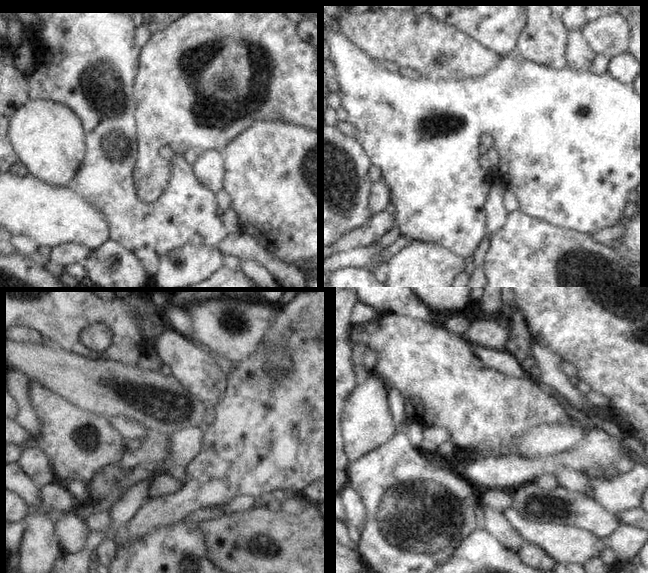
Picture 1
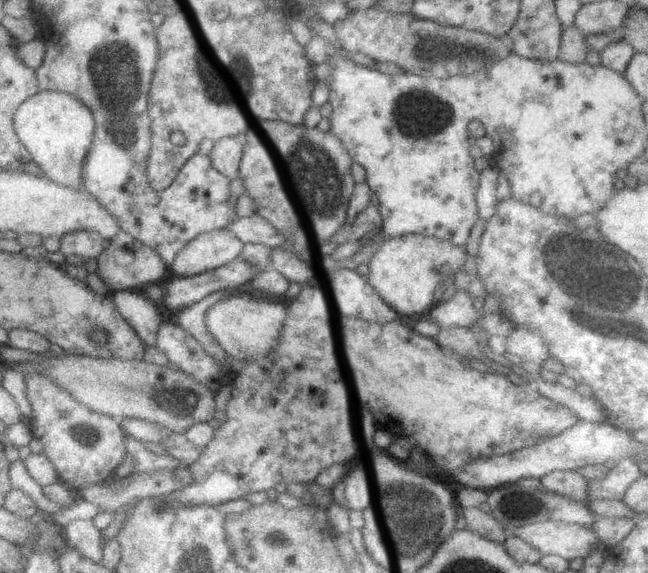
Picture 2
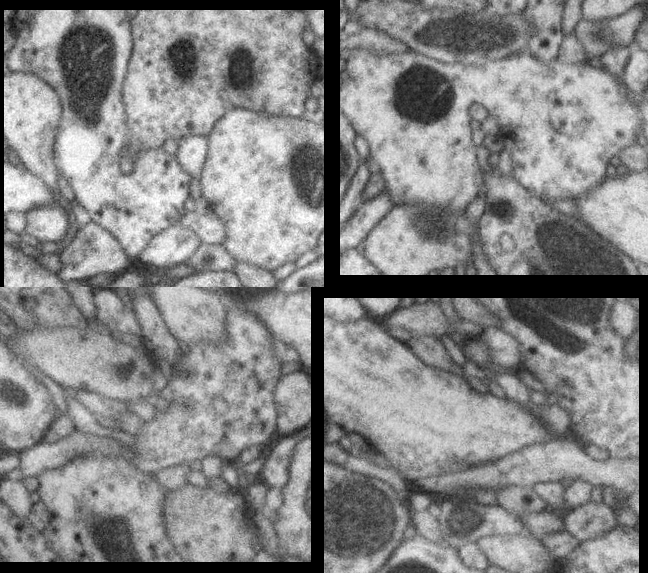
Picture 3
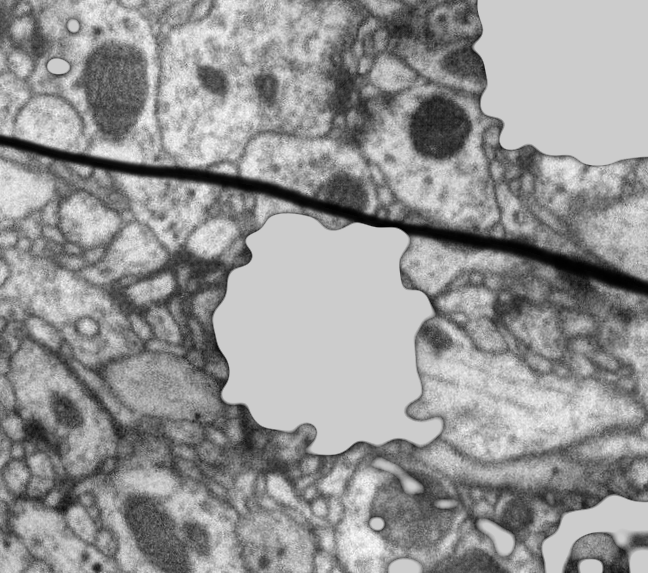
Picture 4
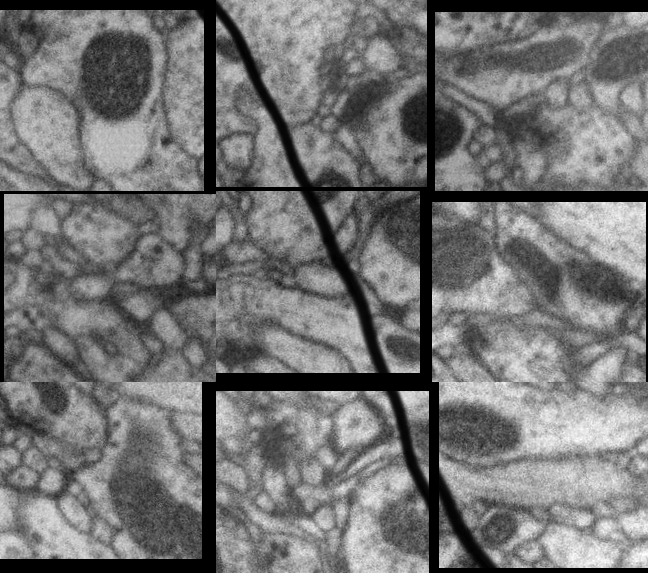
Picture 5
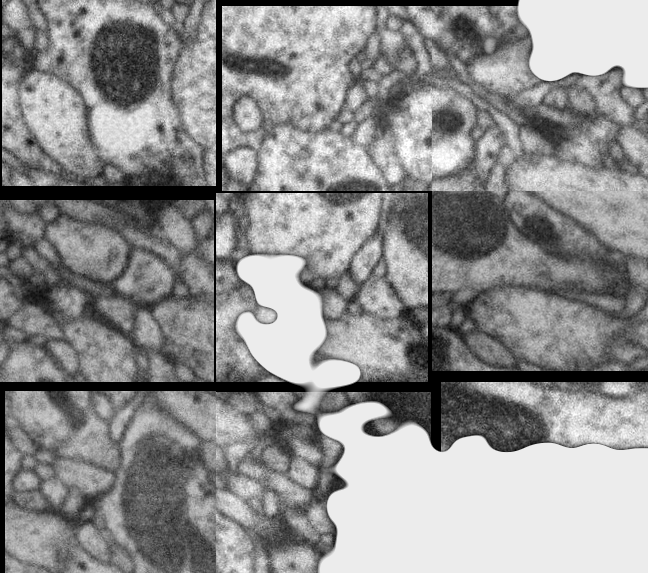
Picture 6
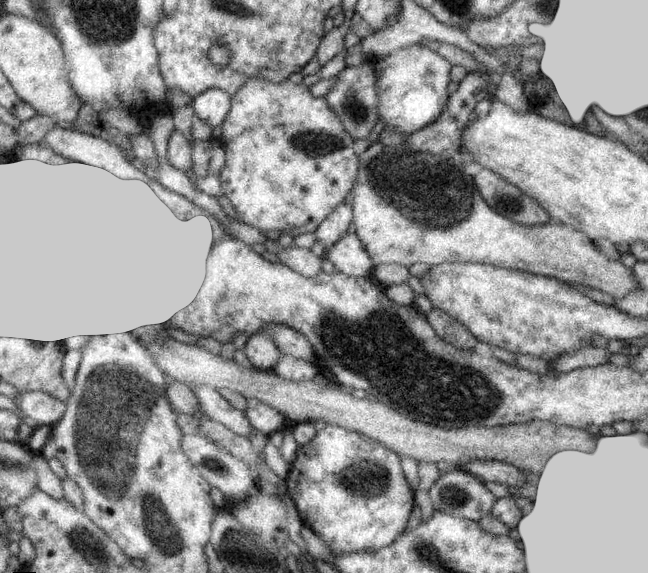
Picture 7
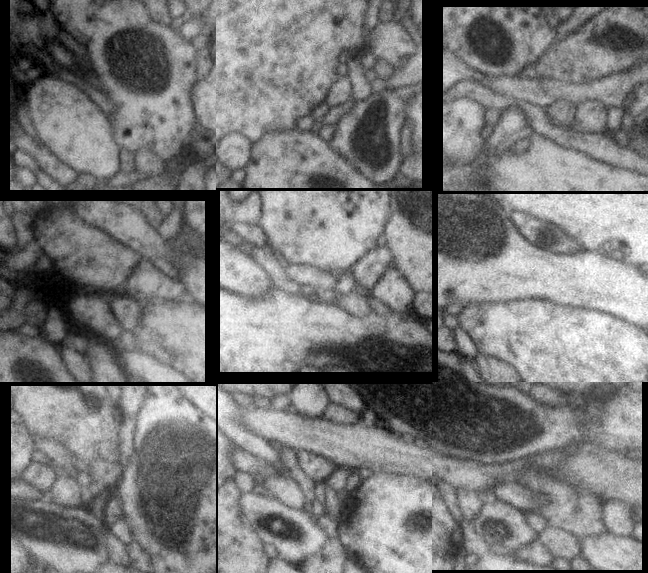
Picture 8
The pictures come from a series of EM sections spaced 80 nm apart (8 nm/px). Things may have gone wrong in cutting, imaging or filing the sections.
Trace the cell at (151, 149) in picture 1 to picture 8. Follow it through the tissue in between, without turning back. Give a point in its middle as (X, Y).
(266, 51)

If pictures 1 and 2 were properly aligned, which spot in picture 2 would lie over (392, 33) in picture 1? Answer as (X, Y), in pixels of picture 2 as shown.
(376, 28)

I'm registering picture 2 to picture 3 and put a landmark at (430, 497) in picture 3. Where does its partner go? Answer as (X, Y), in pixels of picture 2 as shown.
(477, 491)

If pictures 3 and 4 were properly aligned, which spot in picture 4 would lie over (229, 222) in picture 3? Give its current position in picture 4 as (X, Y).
(266, 211)

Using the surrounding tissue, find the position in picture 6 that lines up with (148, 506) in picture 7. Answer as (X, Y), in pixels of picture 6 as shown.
(204, 569)

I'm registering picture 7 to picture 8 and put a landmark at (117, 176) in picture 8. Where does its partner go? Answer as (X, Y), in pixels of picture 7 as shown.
(80, 118)

